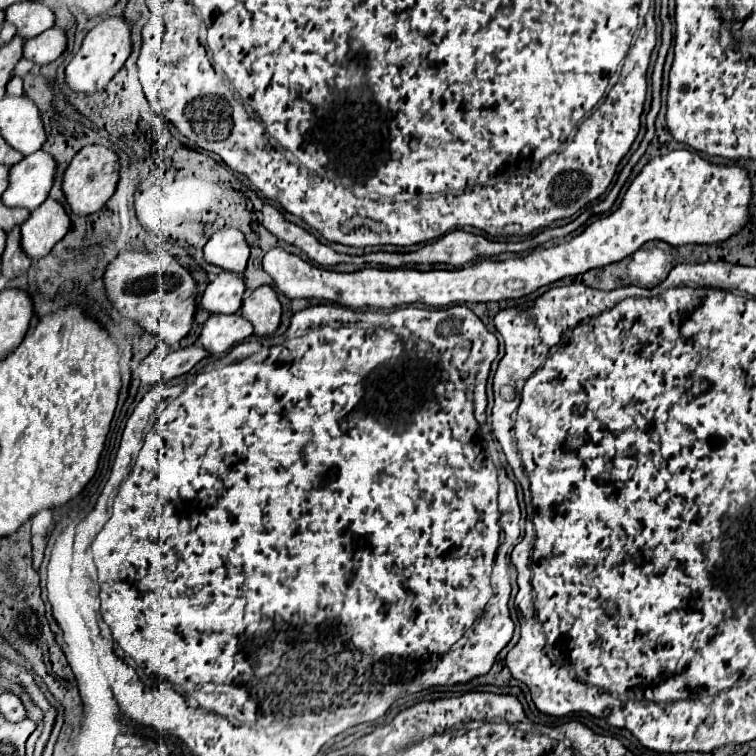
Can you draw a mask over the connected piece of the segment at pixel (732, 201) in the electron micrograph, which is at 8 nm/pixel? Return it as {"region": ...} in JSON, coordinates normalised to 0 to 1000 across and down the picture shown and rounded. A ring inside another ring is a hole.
{"region":[[[892,198],[886,204],[862,209],[849,228],[836,238],[831,254],[823,262],[823,270],[815,280],[783,294],[775,299],[765,312],[741,320],[728,328],[709,328],[693,341],[672,341],[672,344],[638,344],[616,354],[574,354],[574,357],[550,357],[550,354],[521,354],[521,357],[503,357],[503,354],[481,354],[463,362],[450,362],[439,357],[421,354],[392,336],[384,336],[373,328],[360,328],[349,339],[349,357],[362,368],[365,381],[378,389],[381,394],[429,394],[444,402],[466,405],[466,407],[521,407],[532,402],[563,402],[563,405],[595,405],[611,399],[661,399],[661,397],[683,397],[709,386],[717,378],[725,378],[735,370],[749,365],[772,362],[783,354],[796,354],[810,347],[820,347],[828,339],[836,339],[852,320],[857,317],[876,317],[886,325],[905,325],[905,323],[947,323],[971,312],[992,294],[992,259],[995,243],[989,235],[989,225],[974,217],[939,217],[929,212],[921,201],[913,198]]]}

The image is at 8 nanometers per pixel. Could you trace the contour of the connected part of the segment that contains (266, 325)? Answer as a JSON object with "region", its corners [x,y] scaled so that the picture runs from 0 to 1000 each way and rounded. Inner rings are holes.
{"region":[[[357,378],[339,381],[320,402],[320,418],[336,429],[336,442],[360,442],[373,418],[373,402]]]}

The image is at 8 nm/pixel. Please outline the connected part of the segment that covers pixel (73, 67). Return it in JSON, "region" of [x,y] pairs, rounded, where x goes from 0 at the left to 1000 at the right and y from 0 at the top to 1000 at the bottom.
{"region":[[[164,21],[138,24],[114,45],[106,69],[87,87],[87,111],[95,119],[114,124],[135,119],[151,103],[151,98],[164,87],[172,69],[175,69],[175,50],[172,50],[172,32],[167,29],[167,24]]]}

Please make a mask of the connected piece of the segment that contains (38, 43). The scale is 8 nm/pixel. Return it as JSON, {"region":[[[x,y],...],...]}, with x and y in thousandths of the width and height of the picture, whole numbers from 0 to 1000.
{"region":[[[66,37],[48,50],[32,56],[32,77],[45,79],[48,85],[71,82],[87,63],[87,45],[79,37]]]}

